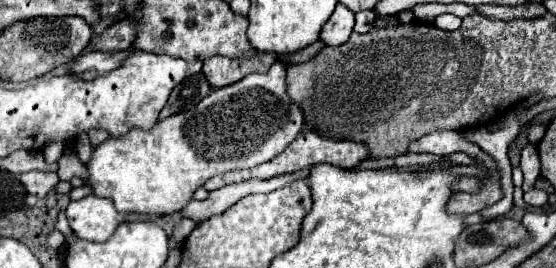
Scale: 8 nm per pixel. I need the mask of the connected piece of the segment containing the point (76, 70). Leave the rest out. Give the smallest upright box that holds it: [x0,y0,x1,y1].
[71,48,137,80]

